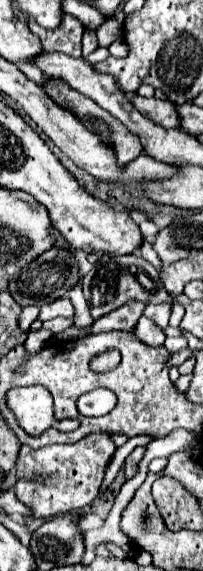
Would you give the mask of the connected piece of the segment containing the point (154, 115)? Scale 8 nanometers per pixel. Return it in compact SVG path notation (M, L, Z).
M135 94L131 98L131 104L135 110L143 112L145 118L151 122L163 126L163 128L179 128L179 116L175 112L175 104L169 100L157 100L157 98L143 98Z

